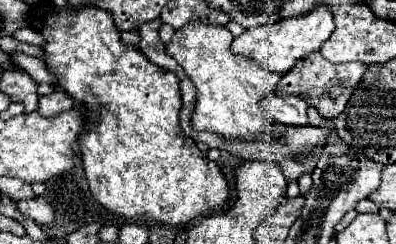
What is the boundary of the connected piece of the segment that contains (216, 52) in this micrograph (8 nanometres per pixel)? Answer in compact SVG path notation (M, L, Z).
M190 22L172 36L166 50L196 84L198 104L192 116L194 128L214 132L226 140L250 141L272 127L272 120L262 106L262 98L268 96L268 88L276 88L280 76L264 70L250 58L234 56L230 52L232 40L234 36L224 26Z

